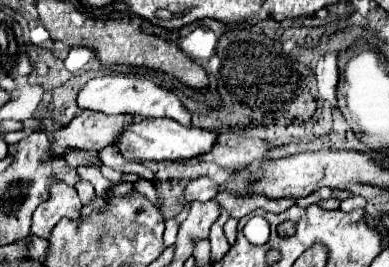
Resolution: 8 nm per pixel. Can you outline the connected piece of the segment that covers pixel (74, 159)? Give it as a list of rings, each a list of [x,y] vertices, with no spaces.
[[[67,152],[65,162],[71,168],[79,168],[79,166],[95,166],[95,168],[99,168],[101,166],[99,152]]]

